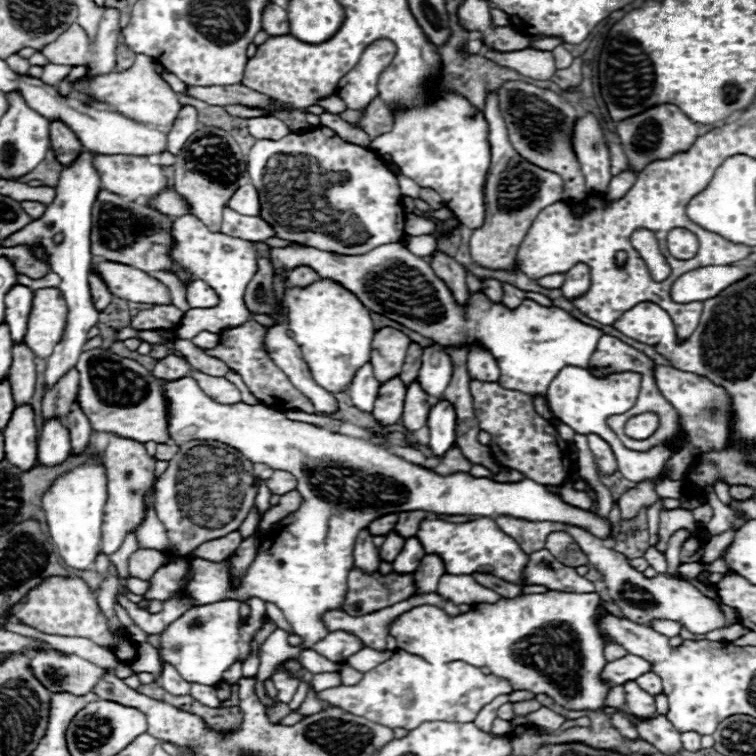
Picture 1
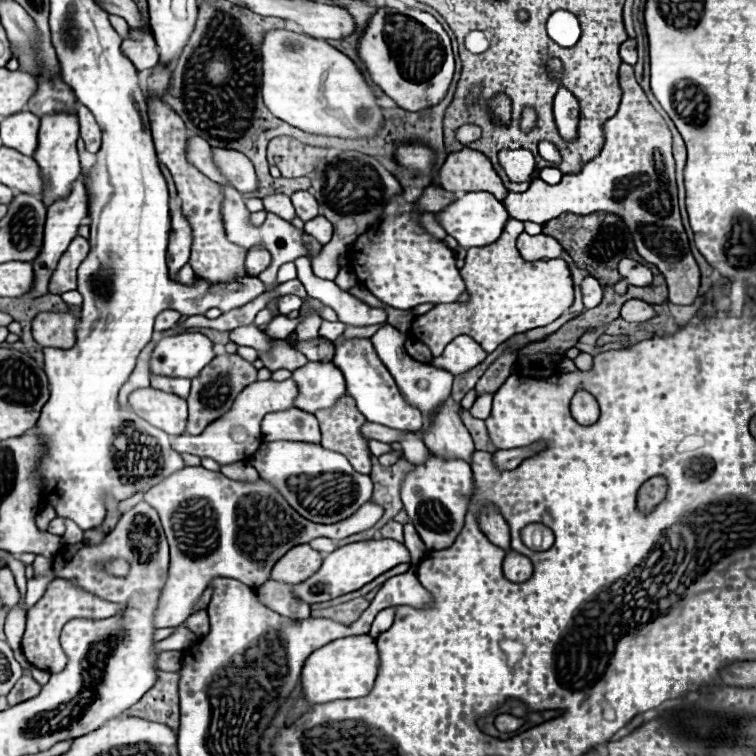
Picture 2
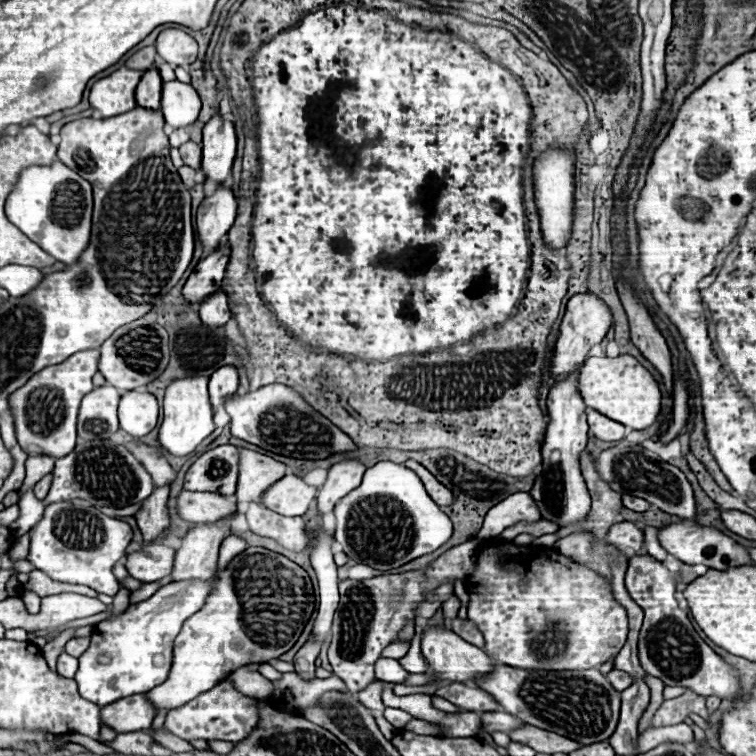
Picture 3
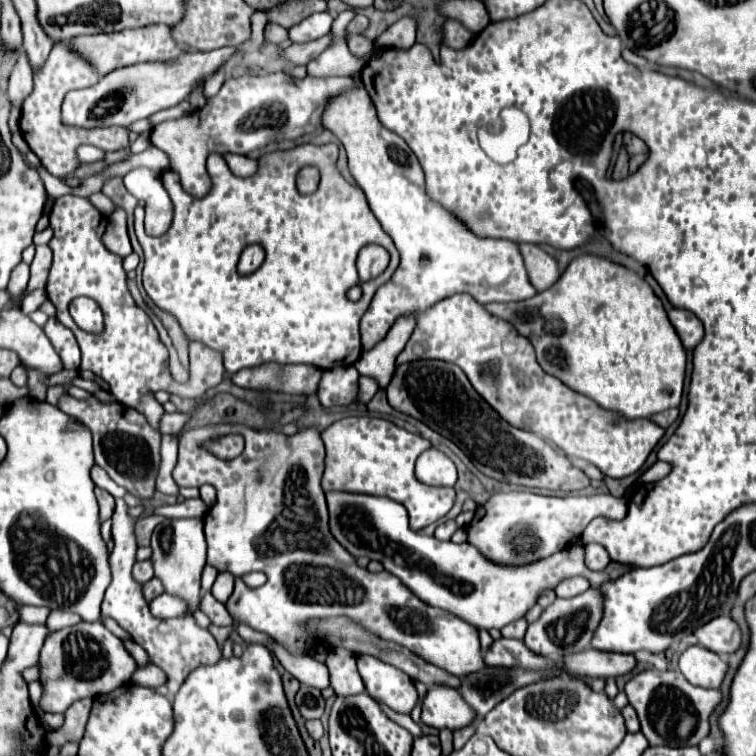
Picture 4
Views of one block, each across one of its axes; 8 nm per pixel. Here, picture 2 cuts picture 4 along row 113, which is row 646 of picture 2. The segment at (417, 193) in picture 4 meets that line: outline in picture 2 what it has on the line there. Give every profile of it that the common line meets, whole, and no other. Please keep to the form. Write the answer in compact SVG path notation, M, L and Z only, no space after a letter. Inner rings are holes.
M348 636L342 640L334 640L324 648L312 652L302 668L302 694L310 706L346 700L346 698L362 698L366 696L378 674L378 650L376 640L370 636Z

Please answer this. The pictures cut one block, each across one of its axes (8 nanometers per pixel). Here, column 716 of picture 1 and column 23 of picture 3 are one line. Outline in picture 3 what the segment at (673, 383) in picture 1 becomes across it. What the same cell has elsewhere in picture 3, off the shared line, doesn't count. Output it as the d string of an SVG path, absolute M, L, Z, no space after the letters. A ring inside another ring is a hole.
M86 350L86 352L76 352L62 364L46 366L44 370L36 372L34 378L30 378L18 392L10 396L10 406L12 414L16 420L16 438L22 450L28 456L52 456L52 458L62 458L76 446L76 416L78 416L78 406L80 400L86 392L94 390L92 386L92 376L98 372L98 350Z

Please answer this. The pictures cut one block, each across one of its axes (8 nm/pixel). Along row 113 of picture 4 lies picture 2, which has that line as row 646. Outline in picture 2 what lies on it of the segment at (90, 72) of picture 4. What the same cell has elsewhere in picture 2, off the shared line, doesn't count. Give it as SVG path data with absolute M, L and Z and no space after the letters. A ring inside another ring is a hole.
M52 580L46 588L44 596L28 610L26 616L26 632L22 636L22 652L30 664L40 670L48 670L52 674L62 672L66 668L66 654L60 648L60 630L72 618L110 618L120 612L120 606L102 598L94 598L90 592L78 588L72 580Z

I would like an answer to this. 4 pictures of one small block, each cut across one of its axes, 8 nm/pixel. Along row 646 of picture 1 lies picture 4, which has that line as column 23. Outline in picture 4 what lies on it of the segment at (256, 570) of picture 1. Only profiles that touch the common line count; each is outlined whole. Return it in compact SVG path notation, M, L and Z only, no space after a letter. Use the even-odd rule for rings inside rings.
M32 290L30 294L26 294L24 302L22 302L22 312L24 314L32 314L34 310L38 310L38 306L46 300L46 292L44 290Z

